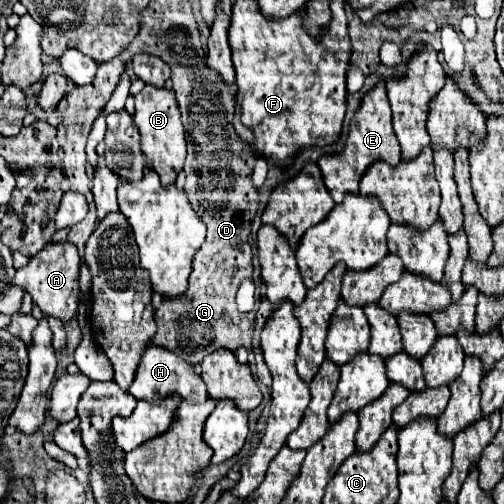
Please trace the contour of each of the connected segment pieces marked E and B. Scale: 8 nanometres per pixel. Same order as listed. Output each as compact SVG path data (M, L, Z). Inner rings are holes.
M382 82L364 96L362 106L354 114L352 124L350 124L348 144L346 144L344 152L334 154L334 156L322 156L318 162L320 172L322 172L322 180L324 180L326 188L330 188L334 202L342 200L342 196L346 192L356 192L364 172L374 162L386 162L386 164L398 164L400 162L400 144L398 144L394 130L392 130L392 112L390 112L386 88Z
M144 86L142 92L134 96L134 100L136 100L134 124L138 126L140 132L142 152L146 154L146 166L154 168L162 184L174 184L178 172L184 168L184 158L186 158L186 138L184 138L184 126L180 122L176 96L172 90L166 88Z

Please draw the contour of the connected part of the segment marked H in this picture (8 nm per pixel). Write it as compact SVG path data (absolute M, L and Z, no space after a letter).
M150 346L142 354L136 378L134 378L132 386L128 388L128 392L136 400L146 400L146 402L158 402L170 394L178 394L182 400L188 400L188 402L206 402L210 398L204 380L194 372L194 368L184 358L180 358L174 352L168 352L166 348L160 348L160 346Z

